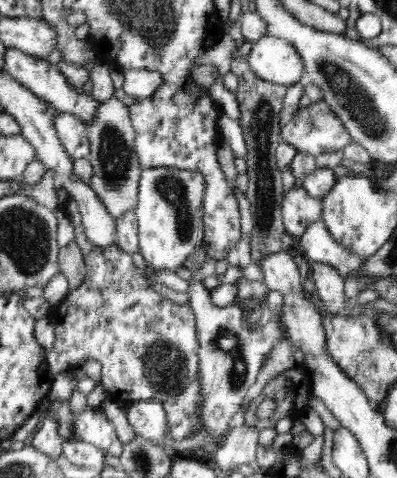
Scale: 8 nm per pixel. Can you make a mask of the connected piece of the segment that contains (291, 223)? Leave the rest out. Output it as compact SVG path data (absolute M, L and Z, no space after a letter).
M294 185L284 193L281 212L287 234L301 238L315 221L322 220L322 201L311 197L302 187Z

